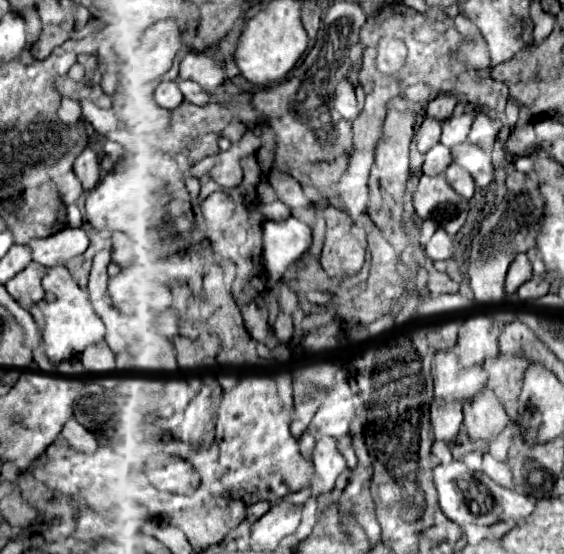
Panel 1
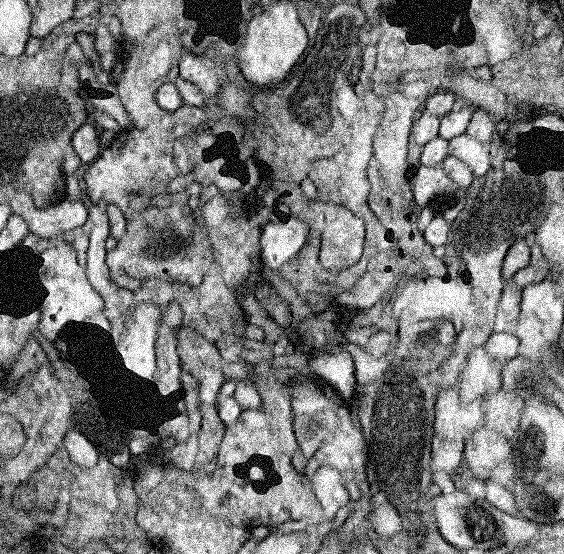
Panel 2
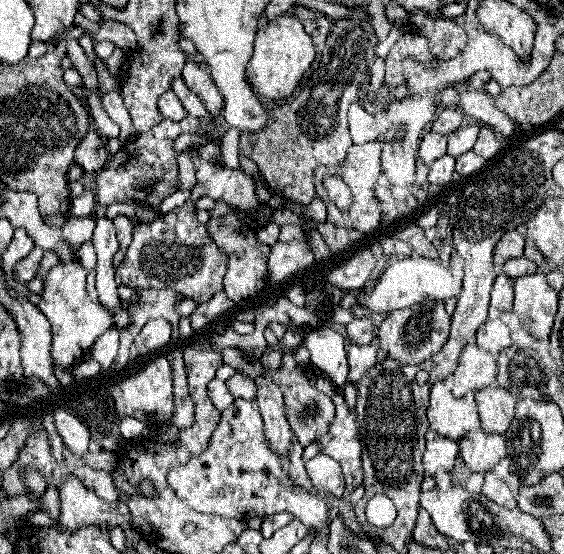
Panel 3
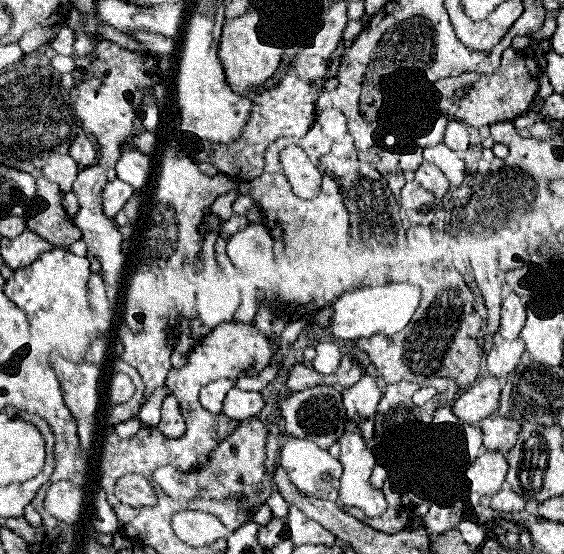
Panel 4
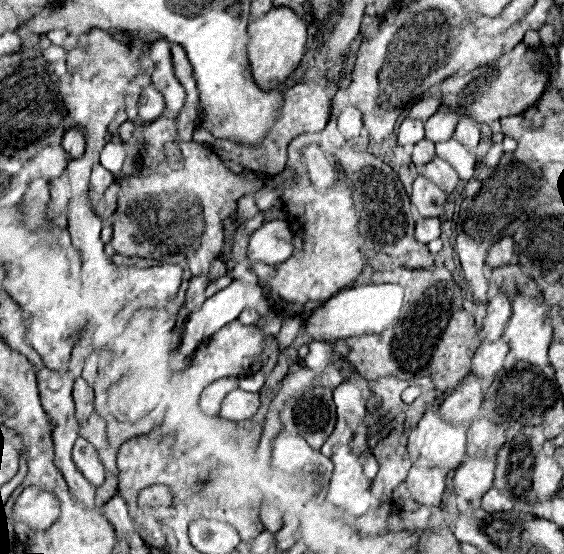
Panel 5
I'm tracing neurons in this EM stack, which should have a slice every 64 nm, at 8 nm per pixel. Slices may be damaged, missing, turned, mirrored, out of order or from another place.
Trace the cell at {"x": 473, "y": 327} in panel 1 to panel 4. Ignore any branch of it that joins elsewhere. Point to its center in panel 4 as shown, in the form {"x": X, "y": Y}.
{"x": 478, "y": 402}

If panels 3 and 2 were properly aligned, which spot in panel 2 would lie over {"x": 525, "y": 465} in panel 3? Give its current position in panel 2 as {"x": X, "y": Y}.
{"x": 529, "y": 473}

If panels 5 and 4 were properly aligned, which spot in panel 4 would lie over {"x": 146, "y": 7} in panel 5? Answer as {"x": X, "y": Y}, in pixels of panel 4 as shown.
{"x": 162, "y": 17}

